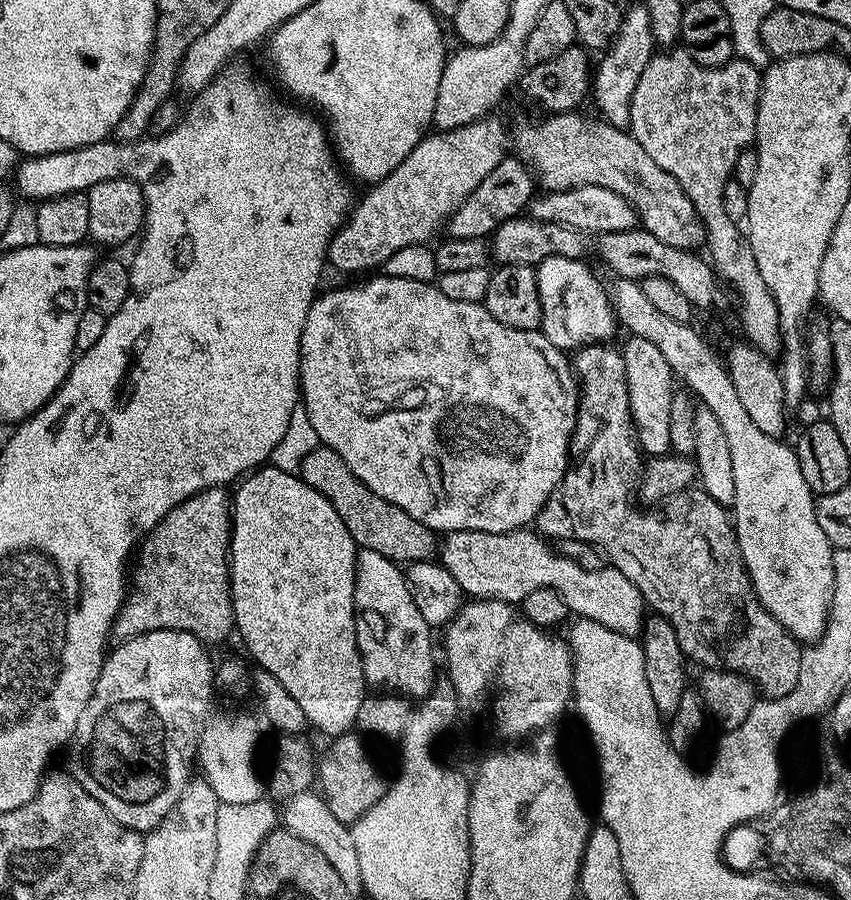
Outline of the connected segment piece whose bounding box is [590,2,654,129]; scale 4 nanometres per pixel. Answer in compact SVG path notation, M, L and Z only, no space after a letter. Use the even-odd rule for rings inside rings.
M636 2L632 9L625 11L620 18L620 28L608 45L600 60L600 68L595 69L594 79L590 85L590 94L596 98L596 108L601 112L603 123L615 128L628 128L630 122L630 102L634 98L634 86L638 86L638 78L642 78L642 70L654 55L652 39L652 23L650 14L643 3Z

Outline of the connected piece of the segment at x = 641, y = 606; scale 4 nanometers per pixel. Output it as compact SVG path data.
M515 528L512 532L450 532L439 541L438 560L458 582L461 593L468 598L481 600L504 600L507 604L519 605L526 594L535 588L554 590L566 602L573 617L593 620L623 636L633 638L641 635L646 619L644 595L617 568L605 566L596 570L584 570L577 561L566 559L545 537L528 528Z

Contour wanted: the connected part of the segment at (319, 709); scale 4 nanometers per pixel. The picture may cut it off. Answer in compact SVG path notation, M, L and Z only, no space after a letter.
M264 466L245 475L235 488L228 562L235 631L238 636L240 632L249 654L260 663L257 665L290 690L311 727L325 732L328 738L351 733L352 723L361 719L366 704L364 667L356 641L356 607L352 601L358 551L354 538L350 538L350 530L338 518L334 506L296 472Z

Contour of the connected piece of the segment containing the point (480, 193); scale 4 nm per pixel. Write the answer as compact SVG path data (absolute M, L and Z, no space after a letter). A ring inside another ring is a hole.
M508 154L494 167L488 177L479 182L476 189L453 210L446 221L446 232L454 238L488 238L496 227L521 215L531 205L538 192L538 180L531 168L515 155Z

